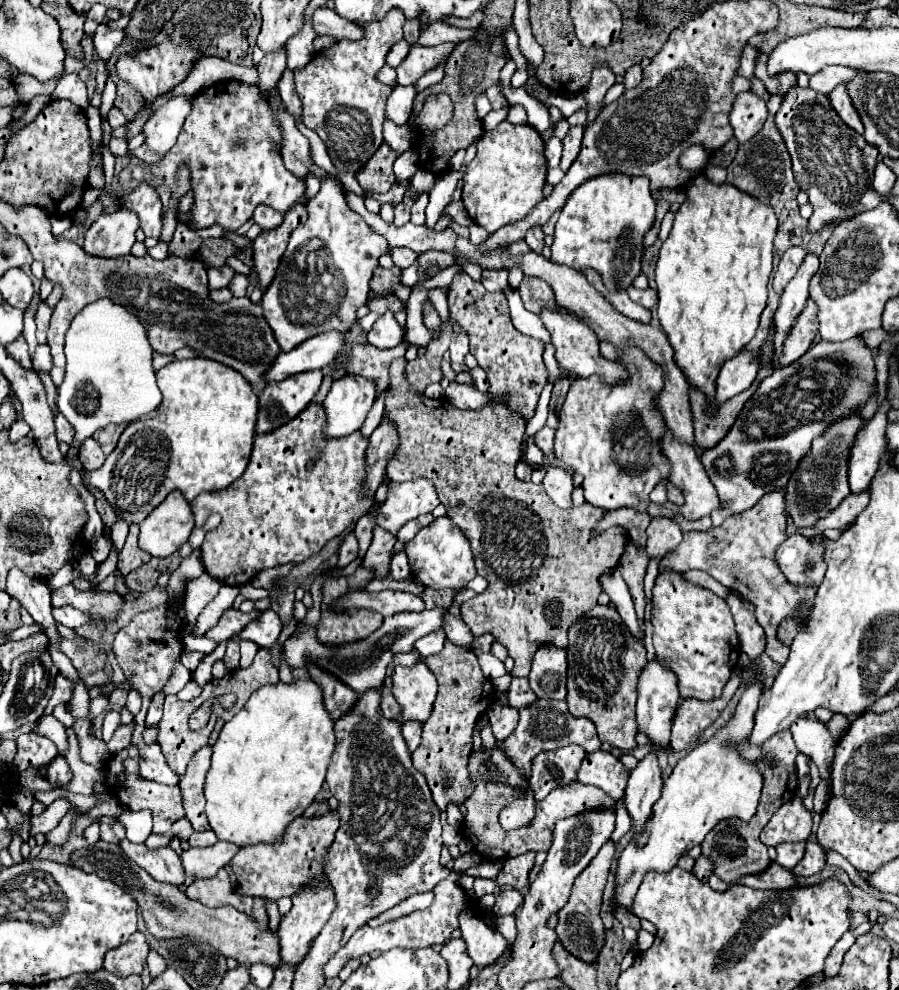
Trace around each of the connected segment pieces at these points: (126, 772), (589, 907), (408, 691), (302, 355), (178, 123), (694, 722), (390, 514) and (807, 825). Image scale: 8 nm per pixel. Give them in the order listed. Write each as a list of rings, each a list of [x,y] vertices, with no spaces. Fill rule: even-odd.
[[[130,744],[124,750],[116,752],[108,764],[108,772],[106,772],[106,784],[108,790],[112,792],[112,796],[116,796],[116,800],[126,806],[128,810],[142,810],[148,808],[154,816],[154,834],[166,834],[172,826],[172,822],[184,818],[184,804],[182,804],[182,792],[178,786],[164,786],[158,784],[154,780],[142,778],[140,776],[140,750],[138,746]]]
[[[608,840],[600,848],[600,852],[594,856],[594,860],[588,864],[588,868],[584,868],[584,872],[580,872],[580,876],[574,880],[568,904],[558,912],[558,924],[556,924],[558,940],[562,940],[562,944],[568,952],[572,952],[574,956],[580,956],[586,962],[596,960],[596,956],[600,954],[600,950],[604,946],[606,934],[604,934],[604,924],[600,918],[600,906],[602,906],[602,890],[604,890],[608,874],[610,874],[616,846],[618,844],[614,840]]]
[[[420,658],[414,666],[396,666],[392,674],[392,694],[402,706],[402,718],[406,720],[428,720],[432,712],[432,704],[436,700],[438,682],[436,676],[428,670],[424,658]]]
[[[328,330],[308,338],[304,344],[300,344],[300,348],[290,350],[288,354],[282,352],[276,358],[276,364],[272,364],[272,370],[268,370],[268,380],[284,380],[286,376],[298,372],[326,368],[344,346],[346,334],[348,332]]]
[[[176,96],[160,110],[156,110],[140,132],[144,136],[144,144],[148,146],[148,150],[154,154],[166,154],[176,144],[176,138],[188,112],[190,98],[186,96]]]
[[[738,664],[738,668],[732,672],[730,682],[726,684],[722,696],[718,700],[710,700],[710,702],[698,702],[698,700],[682,700],[676,716],[674,716],[674,726],[672,726],[672,742],[670,746],[680,752],[680,750],[688,750],[690,746],[694,746],[700,738],[700,734],[712,726],[716,722],[716,718],[720,716],[720,712],[724,710],[724,706],[728,704],[730,696],[738,690],[738,686],[742,684],[742,664]]]
[[[410,480],[402,484],[392,482],[386,502],[378,514],[378,526],[396,534],[404,522],[432,512],[438,504],[436,490],[428,480]]]
[[[796,796],[782,804],[766,824],[760,840],[768,846],[782,842],[804,842],[812,830],[812,812],[804,808],[802,798]]]

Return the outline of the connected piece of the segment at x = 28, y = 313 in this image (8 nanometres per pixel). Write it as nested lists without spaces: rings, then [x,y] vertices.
[[[34,294],[29,306],[24,312],[24,330],[23,334],[26,338],[26,341],[29,346],[29,354],[31,360],[33,360],[34,352],[36,349],[36,346],[38,345],[37,339],[36,339],[36,324],[34,321],[34,315],[37,311],[39,303],[42,302],[42,299],[40,298],[40,295]]]

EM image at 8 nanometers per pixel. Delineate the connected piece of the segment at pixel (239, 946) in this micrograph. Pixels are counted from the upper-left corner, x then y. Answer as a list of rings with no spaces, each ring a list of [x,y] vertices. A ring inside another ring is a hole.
[[[98,840],[96,844],[76,850],[72,854],[72,866],[84,870],[84,872],[96,872],[100,878],[112,880],[118,886],[122,886],[136,902],[144,916],[146,928],[156,938],[178,938],[186,936],[204,944],[214,946],[220,950],[226,958],[234,958],[238,964],[252,966],[252,964],[268,964],[272,968],[278,968],[280,958],[280,936],[276,930],[258,928],[256,920],[244,912],[238,912],[232,906],[220,906],[220,908],[208,908],[192,898],[188,898],[178,886],[156,882],[146,870],[142,870],[138,864],[132,864],[124,856],[118,844],[110,844],[104,840]]]

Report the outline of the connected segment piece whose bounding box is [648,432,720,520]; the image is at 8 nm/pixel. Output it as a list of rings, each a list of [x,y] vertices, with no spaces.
[[[668,432],[668,440],[664,440],[664,454],[672,460],[672,476],[670,476],[670,482],[676,488],[682,490],[686,502],[684,502],[684,506],[678,507],[674,507],[673,503],[666,502],[660,508],[656,508],[656,504],[650,502],[648,514],[650,514],[651,518],[659,516],[674,518],[676,514],[682,514],[686,520],[700,520],[704,516],[710,516],[714,510],[718,510],[720,508],[720,498],[718,498],[718,492],[716,492],[716,486],[708,478],[706,468],[700,464],[700,456],[696,454],[696,450],[694,448],[688,448],[686,444],[676,444],[672,440],[672,434]]]

